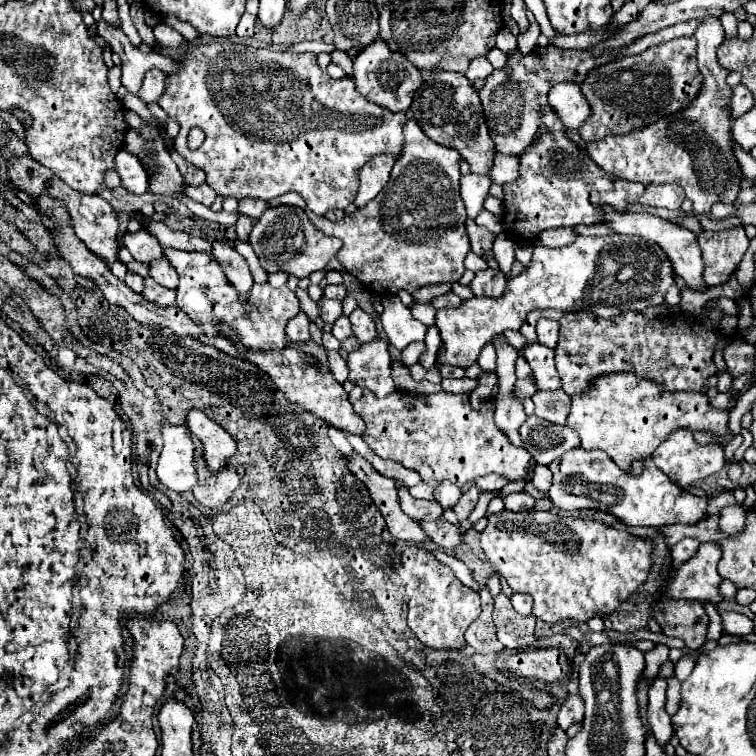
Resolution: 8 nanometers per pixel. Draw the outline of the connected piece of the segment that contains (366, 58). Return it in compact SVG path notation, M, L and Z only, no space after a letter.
M380 38L372 46L366 46L364 50L358 52L352 68L354 68L352 80L356 84L356 90L366 100L370 100L374 104L380 104L382 108L388 108L390 112L406 112L412 104L414 92L422 84L420 70L412 62L408 62L408 58L404 54L390 50L388 44L382 42Z

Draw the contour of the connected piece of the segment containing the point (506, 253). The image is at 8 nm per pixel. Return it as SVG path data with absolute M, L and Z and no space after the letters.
M500 232L494 240L494 246L492 246L492 252L494 252L494 258L500 266L500 270L506 274L506 278L510 276L510 268L512 268L512 262L514 262L514 242L508 234Z

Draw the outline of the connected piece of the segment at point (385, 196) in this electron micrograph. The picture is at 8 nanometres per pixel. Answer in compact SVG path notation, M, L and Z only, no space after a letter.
M408 118L404 124L404 144L402 152L396 158L396 164L392 168L390 180L384 186L384 190L370 200L364 208L358 208L354 214L346 214L338 222L330 222L324 216L316 216L306 208L306 202L300 194L288 192L274 200L270 200L270 206L276 204L292 204L304 208L308 218L314 222L318 230L322 230L328 236L338 236L344 246L342 252L336 256L342 264L344 272L358 278L366 288L370 288L376 294L396 294L400 288L414 292L420 286L426 284L450 284L458 282L464 274L464 258L468 254L470 242L466 234L466 208L460 198L460 154L458 150L436 146L422 130L416 126L414 118Z

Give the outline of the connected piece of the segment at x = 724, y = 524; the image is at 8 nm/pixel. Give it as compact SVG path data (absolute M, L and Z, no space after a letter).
M732 504L732 506L726 506L722 512L722 518L720 518L720 530L728 536L740 532L744 528L744 518L746 518L746 510L740 506L740 504Z

